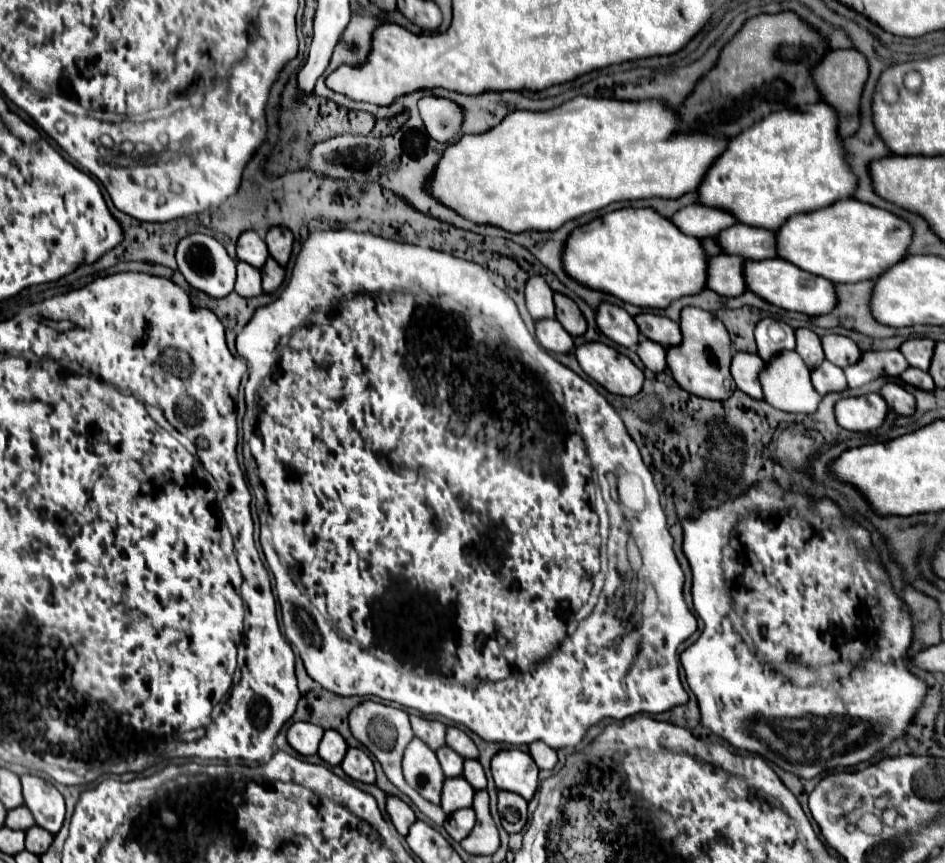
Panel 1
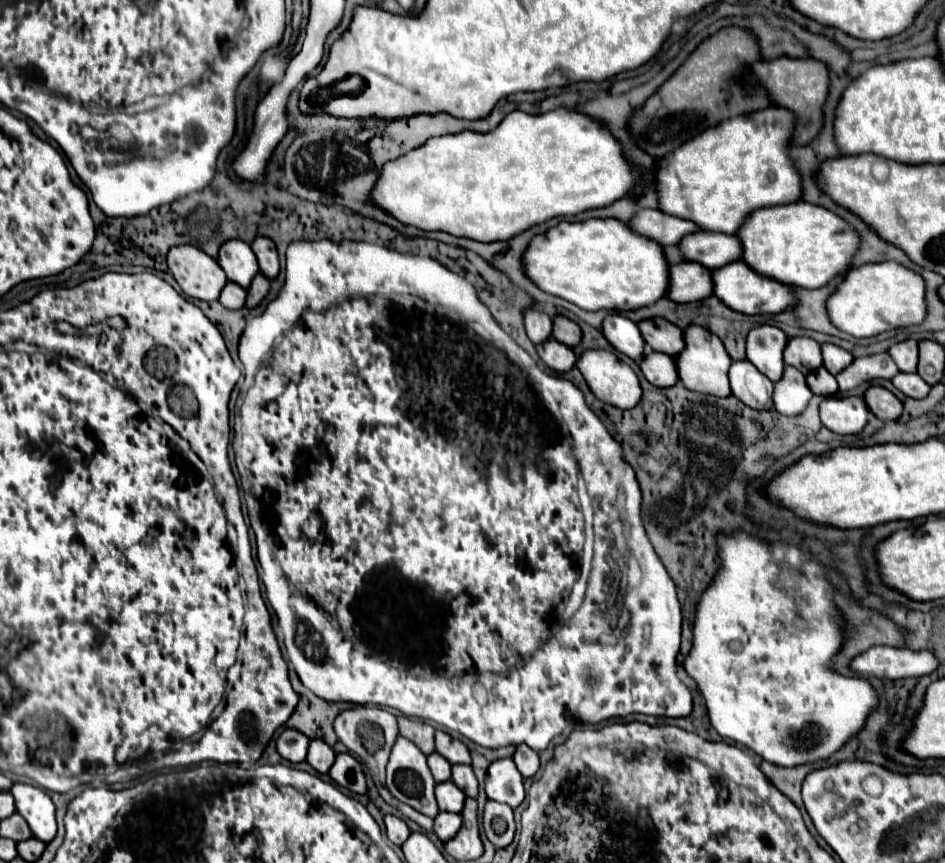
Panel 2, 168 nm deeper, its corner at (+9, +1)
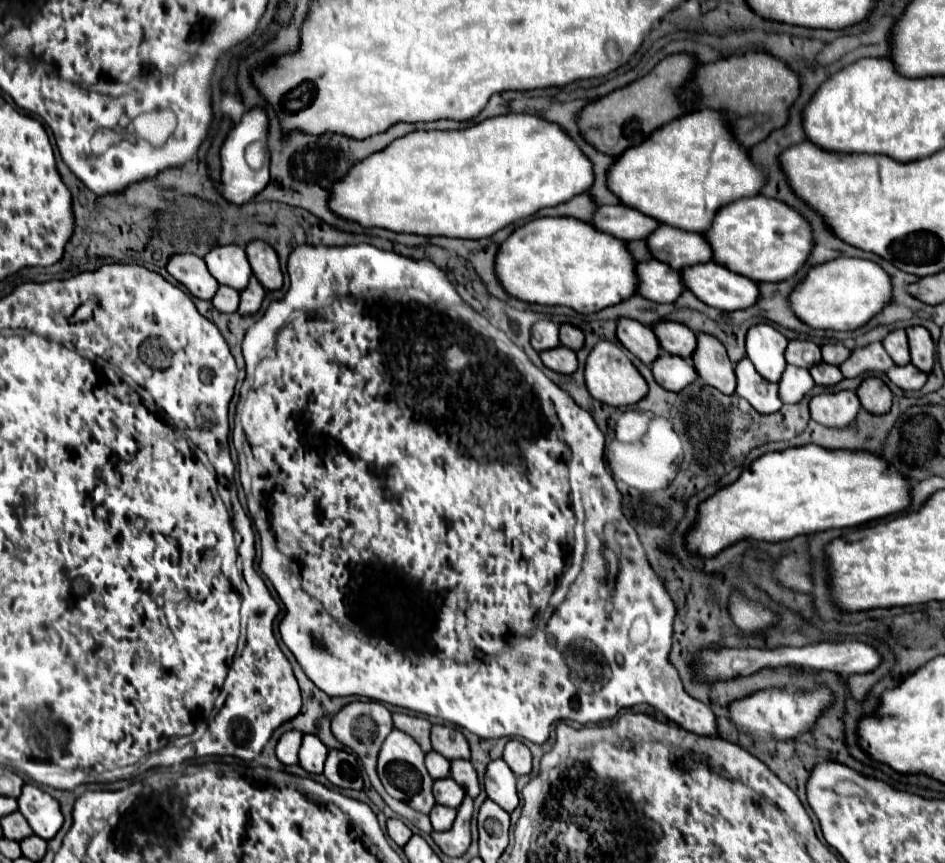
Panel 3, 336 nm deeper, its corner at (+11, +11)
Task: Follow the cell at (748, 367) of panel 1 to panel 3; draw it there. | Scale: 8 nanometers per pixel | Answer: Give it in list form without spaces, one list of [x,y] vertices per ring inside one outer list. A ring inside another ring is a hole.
[[[748,359],[736,363],[736,377],[738,377],[736,393],[744,397],[758,413],[770,415],[782,407],[782,401],[778,397],[778,385],[768,383],[764,377],[760,377],[760,373]]]

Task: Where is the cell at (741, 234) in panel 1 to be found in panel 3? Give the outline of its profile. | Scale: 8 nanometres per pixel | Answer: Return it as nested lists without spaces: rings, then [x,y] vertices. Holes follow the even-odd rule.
[[[660,225],[652,235],[648,235],[646,245],[656,261],[662,261],[672,269],[684,269],[690,265],[712,261],[712,249],[706,243],[704,235],[668,225]]]

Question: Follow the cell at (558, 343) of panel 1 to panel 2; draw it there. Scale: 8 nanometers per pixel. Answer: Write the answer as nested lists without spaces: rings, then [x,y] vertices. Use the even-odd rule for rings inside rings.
[[[554,337],[546,339],[546,343],[538,343],[536,351],[540,355],[540,359],[556,373],[566,373],[572,369],[572,365],[576,363],[576,355],[570,347],[566,347],[564,343],[558,343]]]

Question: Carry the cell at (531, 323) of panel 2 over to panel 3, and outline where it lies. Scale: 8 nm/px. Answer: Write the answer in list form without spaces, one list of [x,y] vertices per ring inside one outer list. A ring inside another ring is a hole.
[[[538,321],[532,327],[532,347],[540,353],[540,351],[548,351],[560,345],[558,339],[558,325],[552,321]]]

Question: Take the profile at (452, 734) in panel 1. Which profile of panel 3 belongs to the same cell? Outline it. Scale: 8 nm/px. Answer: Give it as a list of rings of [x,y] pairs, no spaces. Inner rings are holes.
[[[446,725],[432,727],[432,749],[444,755],[448,761],[470,759],[470,747],[466,737],[458,729]]]

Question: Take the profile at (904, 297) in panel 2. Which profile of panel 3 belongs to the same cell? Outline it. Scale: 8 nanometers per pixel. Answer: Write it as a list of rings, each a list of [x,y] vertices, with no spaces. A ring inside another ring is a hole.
[[[838,257],[822,265],[814,265],[806,277],[788,295],[792,313],[812,329],[854,331],[868,323],[892,299],[892,285],[886,271],[868,261],[854,257]]]

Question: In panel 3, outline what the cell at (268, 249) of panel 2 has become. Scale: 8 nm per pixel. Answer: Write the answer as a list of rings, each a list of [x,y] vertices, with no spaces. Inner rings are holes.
[[[252,241],[246,247],[246,255],[260,285],[268,291],[278,291],[282,287],[282,271],[278,265],[276,251],[264,245],[264,241]]]

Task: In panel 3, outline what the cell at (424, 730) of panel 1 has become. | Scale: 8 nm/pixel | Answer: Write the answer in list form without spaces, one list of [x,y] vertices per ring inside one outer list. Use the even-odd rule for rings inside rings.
[[[394,713],[394,727],[408,733],[420,747],[424,753],[428,753],[432,747],[430,747],[430,729],[432,725],[422,719],[422,717],[410,717],[410,715],[404,715],[404,713]]]

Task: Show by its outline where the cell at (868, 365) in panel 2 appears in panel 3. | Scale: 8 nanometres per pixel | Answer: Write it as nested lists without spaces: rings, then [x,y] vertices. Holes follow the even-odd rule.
[[[870,343],[866,347],[854,349],[852,355],[840,365],[840,371],[846,379],[852,379],[852,377],[858,377],[868,371],[886,373],[892,365],[894,365],[894,361],[884,351],[882,343]]]

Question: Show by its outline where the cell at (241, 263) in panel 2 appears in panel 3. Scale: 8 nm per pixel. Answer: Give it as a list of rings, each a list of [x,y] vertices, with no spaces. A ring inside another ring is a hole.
[[[236,245],[214,247],[204,257],[204,261],[208,265],[208,271],[220,285],[228,285],[236,291],[246,289],[252,269],[246,259],[246,251],[242,247],[236,247]]]

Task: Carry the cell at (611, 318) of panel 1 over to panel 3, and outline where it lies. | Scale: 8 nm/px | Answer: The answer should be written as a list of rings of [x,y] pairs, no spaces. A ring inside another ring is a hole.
[[[618,319],[618,339],[646,365],[652,365],[662,351],[652,327],[646,327],[634,319]]]

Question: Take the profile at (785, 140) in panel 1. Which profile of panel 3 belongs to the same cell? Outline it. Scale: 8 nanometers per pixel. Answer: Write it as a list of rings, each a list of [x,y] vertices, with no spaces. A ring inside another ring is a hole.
[[[692,111],[680,115],[672,123],[666,123],[664,127],[652,131],[652,135],[644,139],[644,143],[628,147],[622,155],[614,159],[606,173],[606,187],[612,195],[620,199],[622,205],[650,215],[662,225],[672,225],[676,229],[696,233],[704,233],[712,225],[712,219],[720,207],[742,197],[758,195],[762,185],[762,169],[750,161],[746,149],[740,151],[740,147],[732,143],[732,135],[728,135],[728,129],[724,127],[724,115],[716,111]]]

